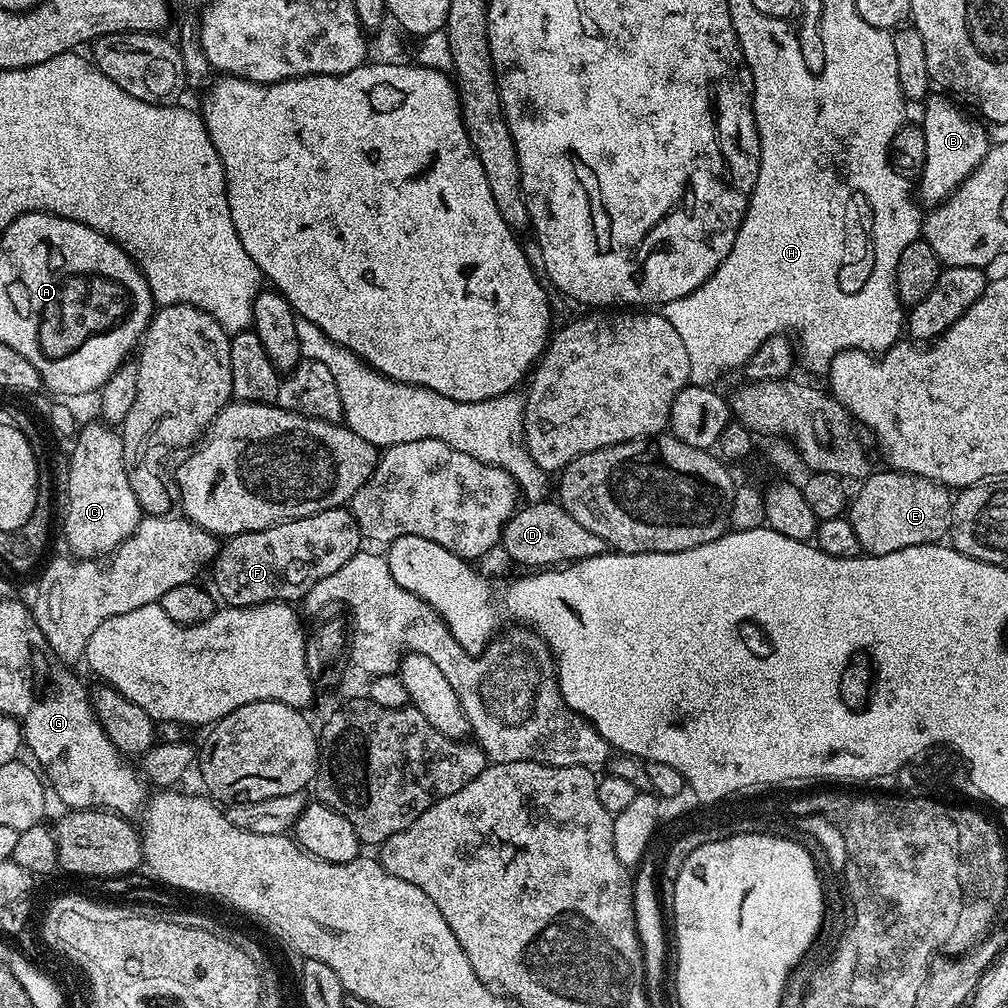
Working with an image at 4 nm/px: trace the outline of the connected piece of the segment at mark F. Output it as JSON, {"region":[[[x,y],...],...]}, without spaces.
{"region":[[[347,507],[322,510],[306,518],[271,524],[261,532],[243,532],[225,539],[210,565],[211,587],[229,608],[303,601],[314,585],[346,566],[361,548],[360,527]]]}

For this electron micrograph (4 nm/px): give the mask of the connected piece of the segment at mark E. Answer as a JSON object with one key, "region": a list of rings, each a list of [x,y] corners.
{"region":[[[873,471],[859,485],[860,493],[851,497],[850,507],[846,512],[849,522],[854,526],[854,534],[858,534],[861,549],[867,555],[881,556],[894,554],[894,550],[906,550],[906,546],[922,546],[943,541],[952,526],[953,493],[930,478],[922,478],[909,472],[883,471]]]}

